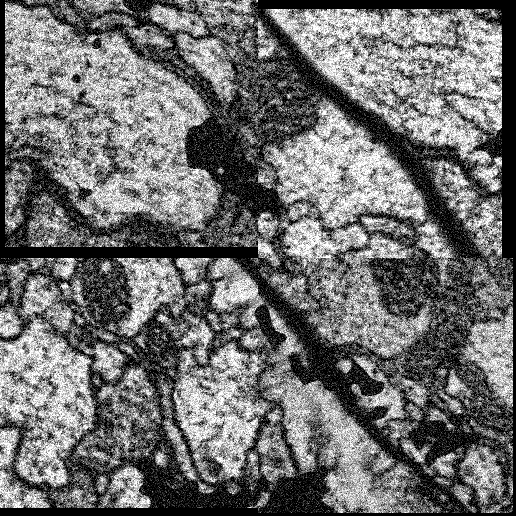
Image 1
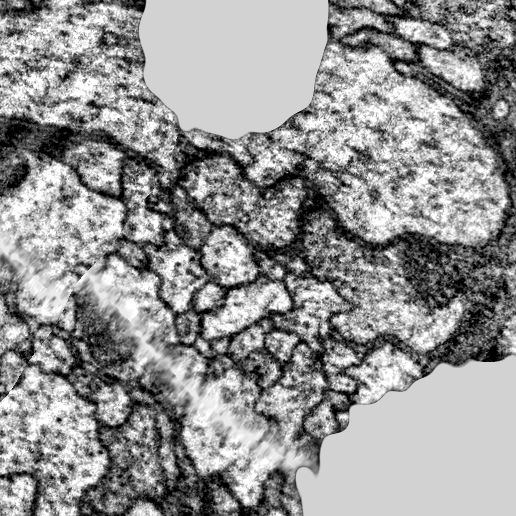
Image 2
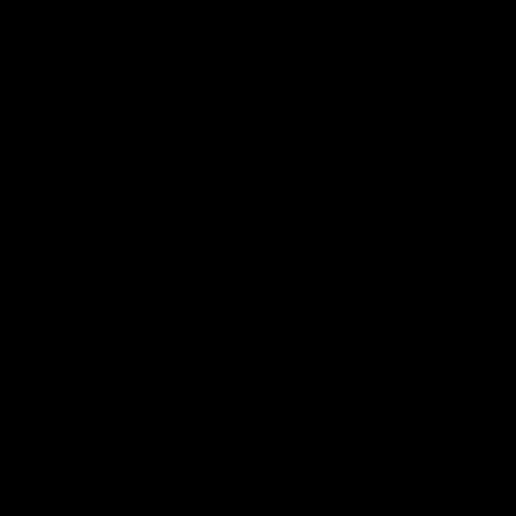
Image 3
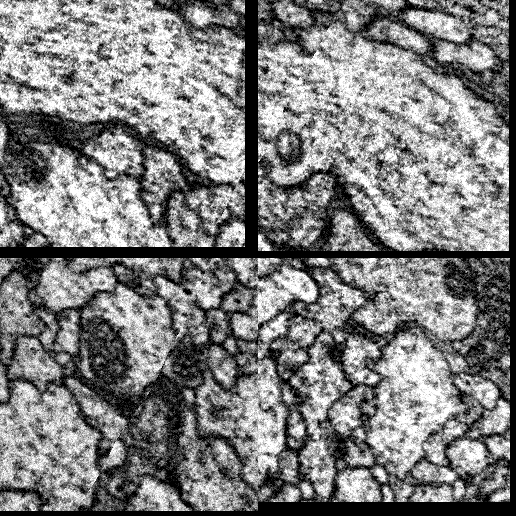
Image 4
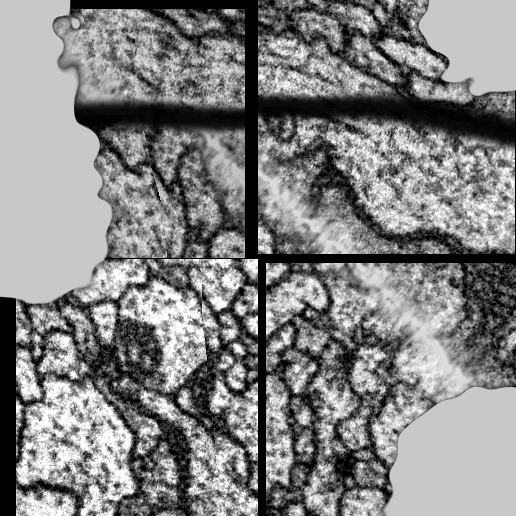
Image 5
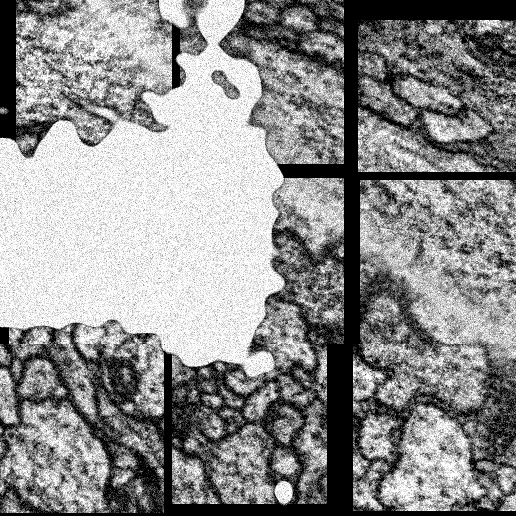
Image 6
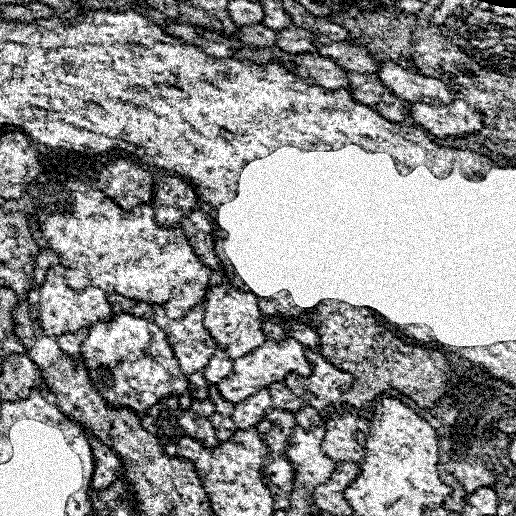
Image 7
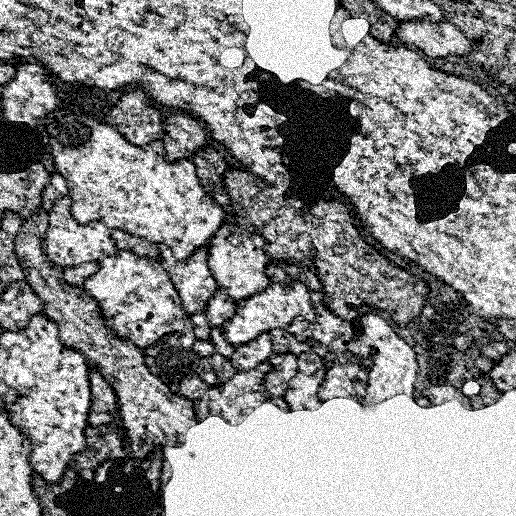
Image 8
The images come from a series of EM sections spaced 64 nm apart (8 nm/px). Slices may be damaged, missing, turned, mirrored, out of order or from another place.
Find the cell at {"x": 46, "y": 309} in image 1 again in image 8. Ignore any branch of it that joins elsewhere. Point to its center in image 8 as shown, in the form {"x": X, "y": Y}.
{"x": 20, "y": 303}

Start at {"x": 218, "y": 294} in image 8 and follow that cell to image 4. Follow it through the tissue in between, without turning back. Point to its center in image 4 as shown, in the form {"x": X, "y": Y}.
{"x": 241, "y": 298}

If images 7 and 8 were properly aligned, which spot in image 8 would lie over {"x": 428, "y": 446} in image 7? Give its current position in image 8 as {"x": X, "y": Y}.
{"x": 406, "y": 369}

